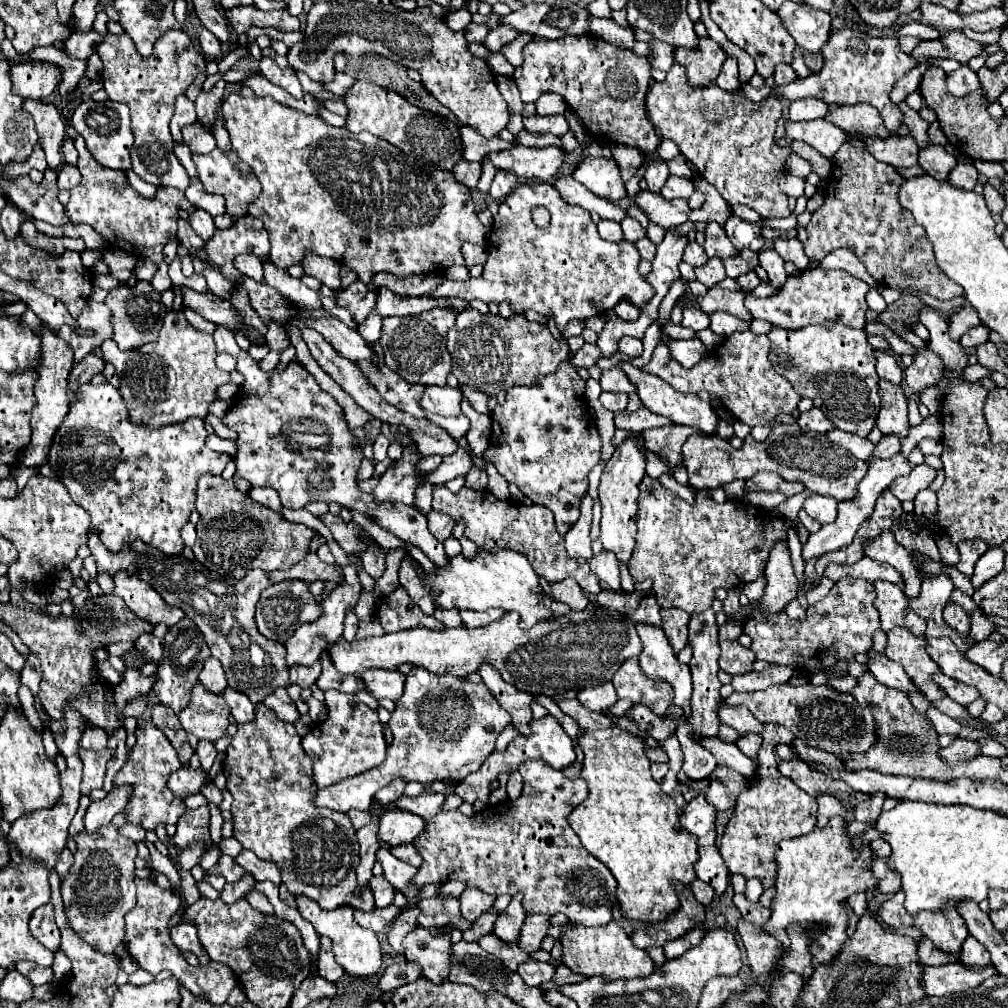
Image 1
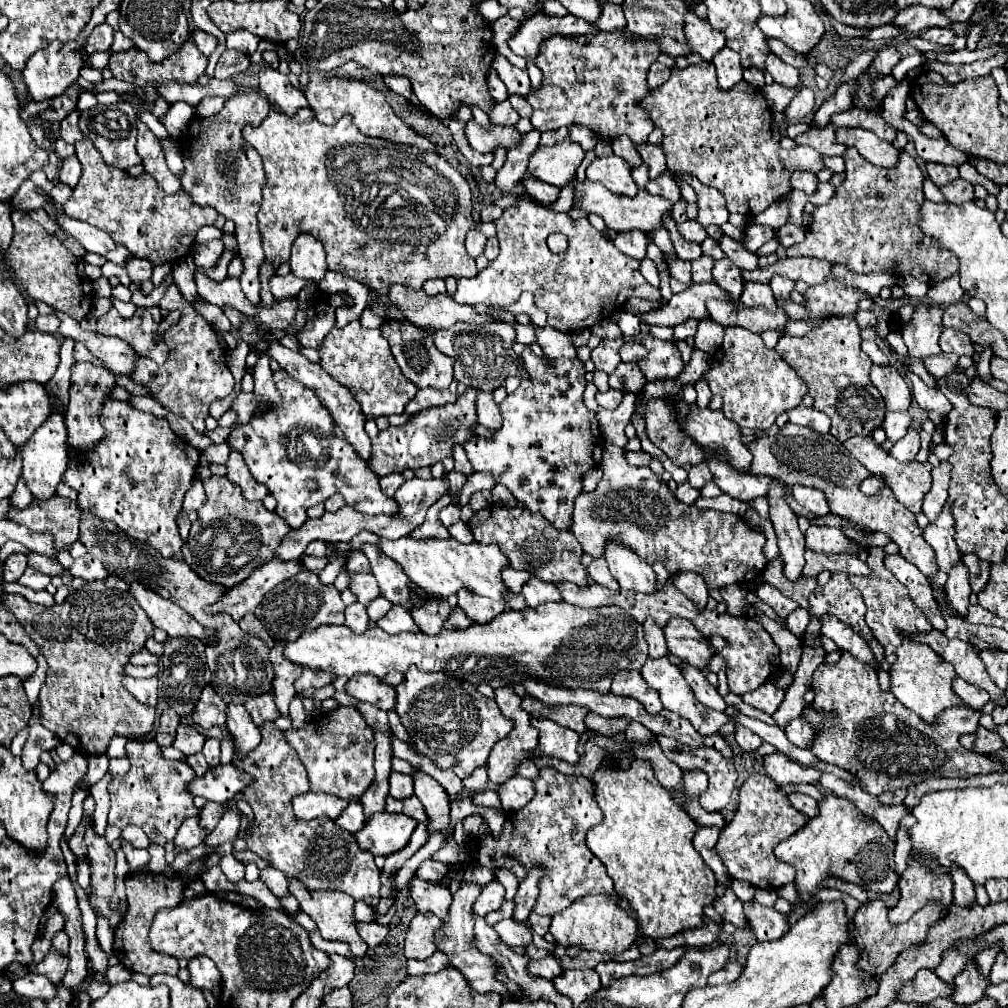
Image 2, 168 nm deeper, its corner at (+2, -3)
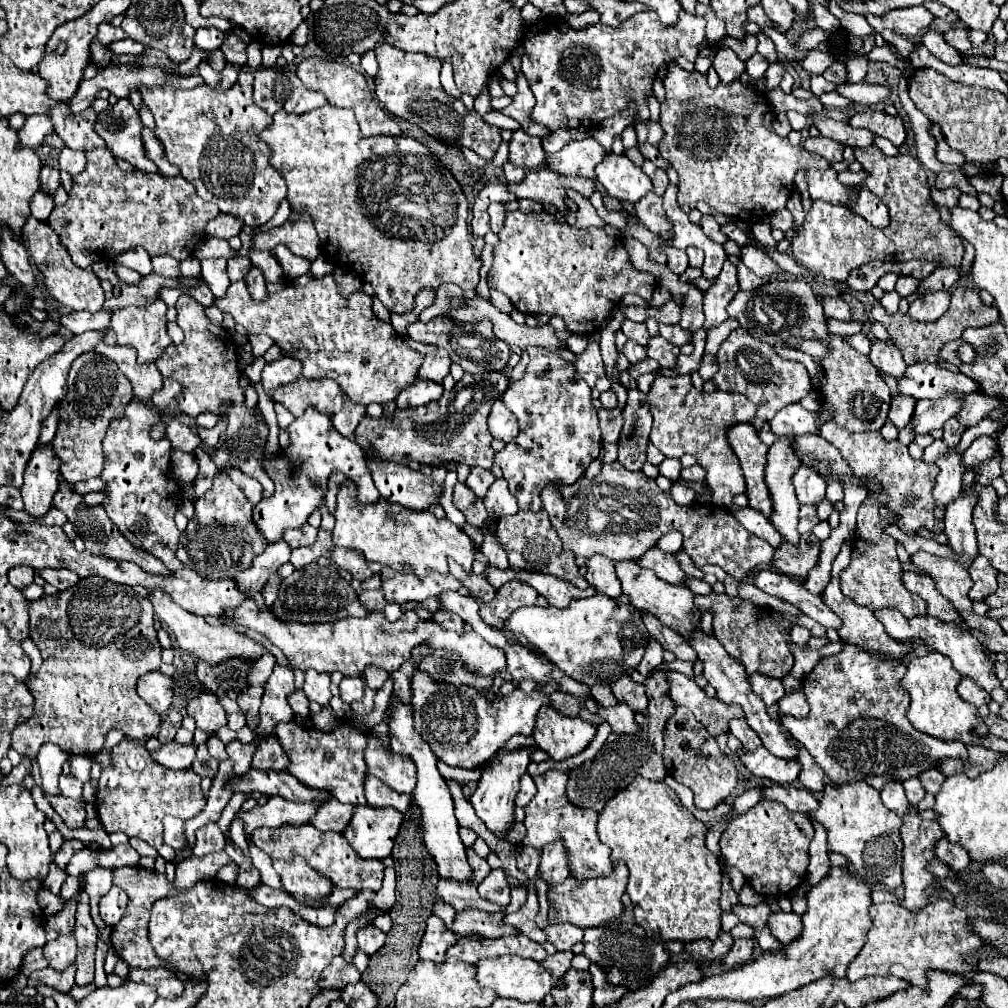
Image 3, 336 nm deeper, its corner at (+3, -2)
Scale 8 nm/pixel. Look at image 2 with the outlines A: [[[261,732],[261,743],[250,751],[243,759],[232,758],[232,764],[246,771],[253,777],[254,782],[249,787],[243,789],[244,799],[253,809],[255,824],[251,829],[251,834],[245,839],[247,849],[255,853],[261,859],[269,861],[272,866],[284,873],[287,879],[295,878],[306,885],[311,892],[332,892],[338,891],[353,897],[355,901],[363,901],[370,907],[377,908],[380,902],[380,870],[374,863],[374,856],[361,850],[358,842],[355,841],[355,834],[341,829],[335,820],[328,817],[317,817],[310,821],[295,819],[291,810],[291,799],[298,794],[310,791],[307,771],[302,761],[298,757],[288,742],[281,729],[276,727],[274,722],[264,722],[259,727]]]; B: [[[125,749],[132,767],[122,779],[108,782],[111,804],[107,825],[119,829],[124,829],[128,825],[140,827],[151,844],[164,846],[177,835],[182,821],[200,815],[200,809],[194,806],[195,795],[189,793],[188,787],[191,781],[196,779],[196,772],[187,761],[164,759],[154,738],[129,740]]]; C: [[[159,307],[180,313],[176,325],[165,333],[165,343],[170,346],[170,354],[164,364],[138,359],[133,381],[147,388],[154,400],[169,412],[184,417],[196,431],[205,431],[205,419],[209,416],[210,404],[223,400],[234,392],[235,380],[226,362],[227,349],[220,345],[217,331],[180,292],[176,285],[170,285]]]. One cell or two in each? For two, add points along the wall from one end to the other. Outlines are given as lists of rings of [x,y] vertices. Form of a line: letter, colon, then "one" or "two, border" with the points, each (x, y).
A: one
B: one
C: one

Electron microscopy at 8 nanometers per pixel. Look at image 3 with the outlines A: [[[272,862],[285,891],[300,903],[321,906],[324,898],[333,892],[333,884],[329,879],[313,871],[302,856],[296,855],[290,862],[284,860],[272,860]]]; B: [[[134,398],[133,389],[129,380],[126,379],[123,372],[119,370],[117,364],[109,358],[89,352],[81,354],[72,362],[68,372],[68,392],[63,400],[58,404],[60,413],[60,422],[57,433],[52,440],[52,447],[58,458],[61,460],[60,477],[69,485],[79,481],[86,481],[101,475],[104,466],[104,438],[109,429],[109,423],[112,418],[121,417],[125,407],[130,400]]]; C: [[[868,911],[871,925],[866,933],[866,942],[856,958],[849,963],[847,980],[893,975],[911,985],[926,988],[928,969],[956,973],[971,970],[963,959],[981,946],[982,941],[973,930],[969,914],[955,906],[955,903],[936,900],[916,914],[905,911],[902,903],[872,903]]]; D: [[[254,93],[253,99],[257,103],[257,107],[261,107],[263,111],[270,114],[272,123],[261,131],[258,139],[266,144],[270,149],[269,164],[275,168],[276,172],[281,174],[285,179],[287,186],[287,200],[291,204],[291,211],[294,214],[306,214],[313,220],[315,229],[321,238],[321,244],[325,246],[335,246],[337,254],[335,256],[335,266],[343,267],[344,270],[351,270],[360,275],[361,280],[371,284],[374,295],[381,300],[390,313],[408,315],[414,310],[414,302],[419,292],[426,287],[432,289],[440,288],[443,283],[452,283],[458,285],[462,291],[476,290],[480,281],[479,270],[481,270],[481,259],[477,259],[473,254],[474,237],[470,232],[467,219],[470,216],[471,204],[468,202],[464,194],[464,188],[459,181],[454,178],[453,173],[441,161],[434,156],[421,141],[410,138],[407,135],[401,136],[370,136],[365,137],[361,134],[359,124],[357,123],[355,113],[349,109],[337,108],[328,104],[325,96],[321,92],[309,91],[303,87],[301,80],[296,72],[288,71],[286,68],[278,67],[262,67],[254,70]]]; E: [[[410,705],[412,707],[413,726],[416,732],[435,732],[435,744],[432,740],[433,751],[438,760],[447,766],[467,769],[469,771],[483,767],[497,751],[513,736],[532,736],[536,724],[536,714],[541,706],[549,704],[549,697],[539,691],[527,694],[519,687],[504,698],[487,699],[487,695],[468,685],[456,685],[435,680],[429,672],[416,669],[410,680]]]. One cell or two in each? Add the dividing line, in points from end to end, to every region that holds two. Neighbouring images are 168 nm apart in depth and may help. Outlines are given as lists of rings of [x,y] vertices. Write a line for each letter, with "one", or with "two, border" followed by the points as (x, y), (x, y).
A: one
B: one
C: one
D: two, border (327, 104), (325, 103), (303, 114), (291, 114), (281, 110), (273, 117)
E: one

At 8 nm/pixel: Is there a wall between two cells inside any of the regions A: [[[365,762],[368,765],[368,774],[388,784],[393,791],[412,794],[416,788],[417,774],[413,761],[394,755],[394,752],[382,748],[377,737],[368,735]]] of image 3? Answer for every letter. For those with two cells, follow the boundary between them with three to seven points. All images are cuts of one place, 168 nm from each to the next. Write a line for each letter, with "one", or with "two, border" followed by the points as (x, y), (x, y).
A: one

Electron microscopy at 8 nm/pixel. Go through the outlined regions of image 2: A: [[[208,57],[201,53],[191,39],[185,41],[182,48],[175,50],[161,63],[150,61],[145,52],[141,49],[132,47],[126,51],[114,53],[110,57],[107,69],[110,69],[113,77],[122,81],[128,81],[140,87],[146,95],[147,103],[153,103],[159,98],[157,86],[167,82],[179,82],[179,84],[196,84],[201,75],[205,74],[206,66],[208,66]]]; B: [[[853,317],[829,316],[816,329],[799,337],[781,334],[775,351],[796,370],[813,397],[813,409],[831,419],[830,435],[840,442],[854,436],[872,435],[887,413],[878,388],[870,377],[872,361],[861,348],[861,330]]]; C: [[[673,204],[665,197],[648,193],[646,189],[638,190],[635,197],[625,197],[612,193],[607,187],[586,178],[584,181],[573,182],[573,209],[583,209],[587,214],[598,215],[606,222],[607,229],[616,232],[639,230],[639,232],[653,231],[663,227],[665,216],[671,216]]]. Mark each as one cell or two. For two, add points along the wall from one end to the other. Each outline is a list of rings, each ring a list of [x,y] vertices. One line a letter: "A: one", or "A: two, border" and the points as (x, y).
A: one
B: one
C: one

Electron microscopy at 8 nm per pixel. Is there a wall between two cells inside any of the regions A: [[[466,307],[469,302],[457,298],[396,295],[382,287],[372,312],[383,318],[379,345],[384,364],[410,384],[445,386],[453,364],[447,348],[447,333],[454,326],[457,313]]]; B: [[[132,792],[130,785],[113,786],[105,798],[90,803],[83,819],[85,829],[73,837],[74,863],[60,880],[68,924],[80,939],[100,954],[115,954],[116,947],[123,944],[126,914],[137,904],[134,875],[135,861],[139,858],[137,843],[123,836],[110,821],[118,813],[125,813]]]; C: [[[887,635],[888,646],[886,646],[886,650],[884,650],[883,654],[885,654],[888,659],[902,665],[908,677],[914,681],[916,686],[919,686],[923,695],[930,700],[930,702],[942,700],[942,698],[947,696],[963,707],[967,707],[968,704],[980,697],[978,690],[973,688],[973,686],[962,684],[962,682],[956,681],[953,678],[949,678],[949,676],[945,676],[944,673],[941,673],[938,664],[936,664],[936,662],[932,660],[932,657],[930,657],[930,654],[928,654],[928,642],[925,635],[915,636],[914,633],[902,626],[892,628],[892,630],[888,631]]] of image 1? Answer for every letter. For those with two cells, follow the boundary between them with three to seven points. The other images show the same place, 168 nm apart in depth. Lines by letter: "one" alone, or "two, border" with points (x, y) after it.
A: two, border (457, 312), (449, 305), (444, 305), (415, 314), (394, 315), (383, 318)
B: two, border (110, 824), (107, 823), (94, 830), (85, 830)
C: two, border (940, 673), (935, 673), (932, 679), (946, 695)

